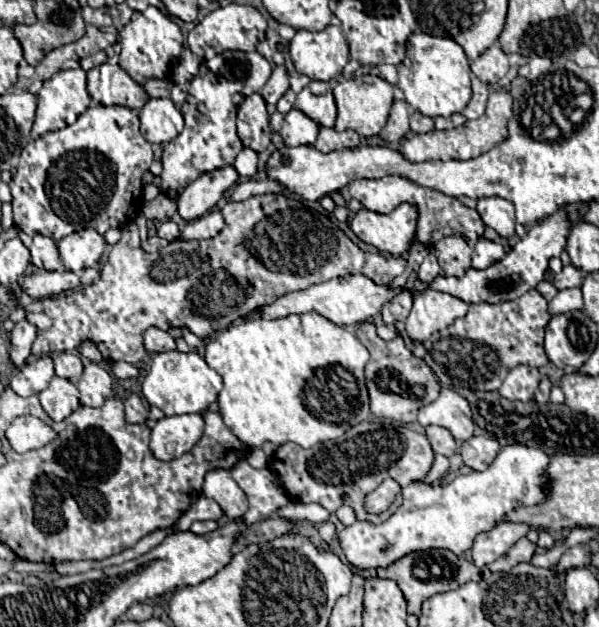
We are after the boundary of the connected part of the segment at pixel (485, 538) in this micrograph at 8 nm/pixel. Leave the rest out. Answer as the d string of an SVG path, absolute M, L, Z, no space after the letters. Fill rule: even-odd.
M503 522L495 526L491 532L483 532L475 538L475 544L471 548L473 562L475 566L485 566L489 562L495 562L499 556L507 554L507 550L527 532L531 526L521 524L521 522Z

